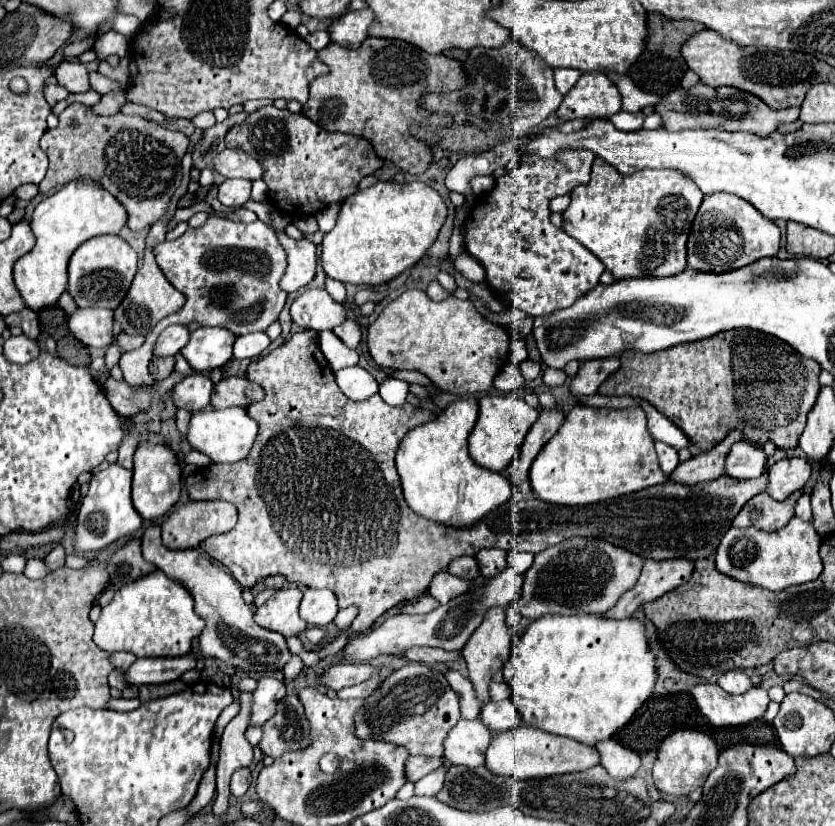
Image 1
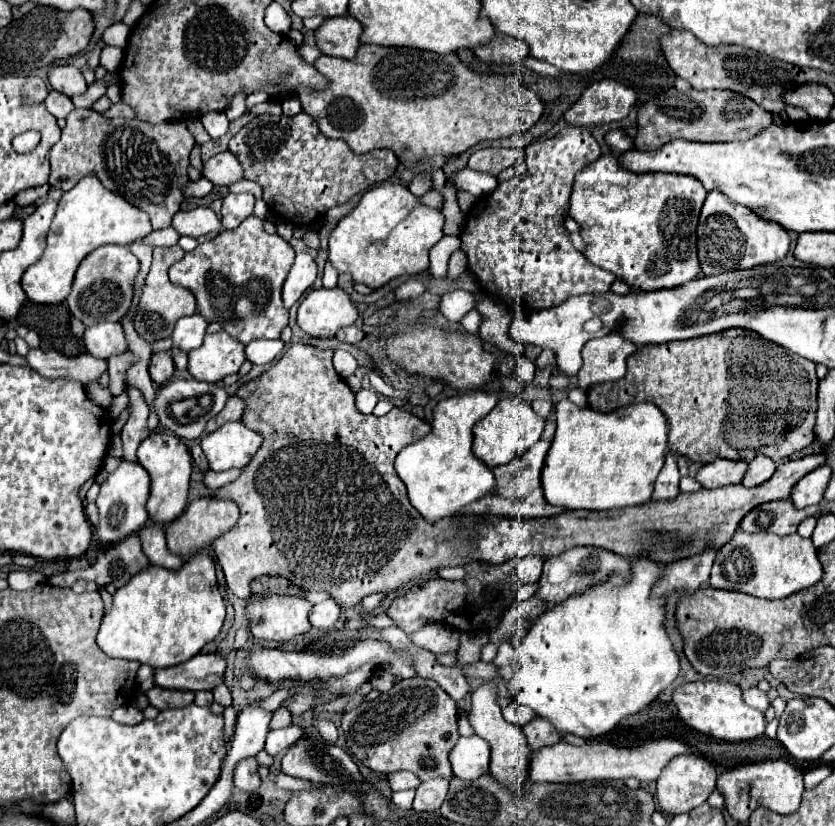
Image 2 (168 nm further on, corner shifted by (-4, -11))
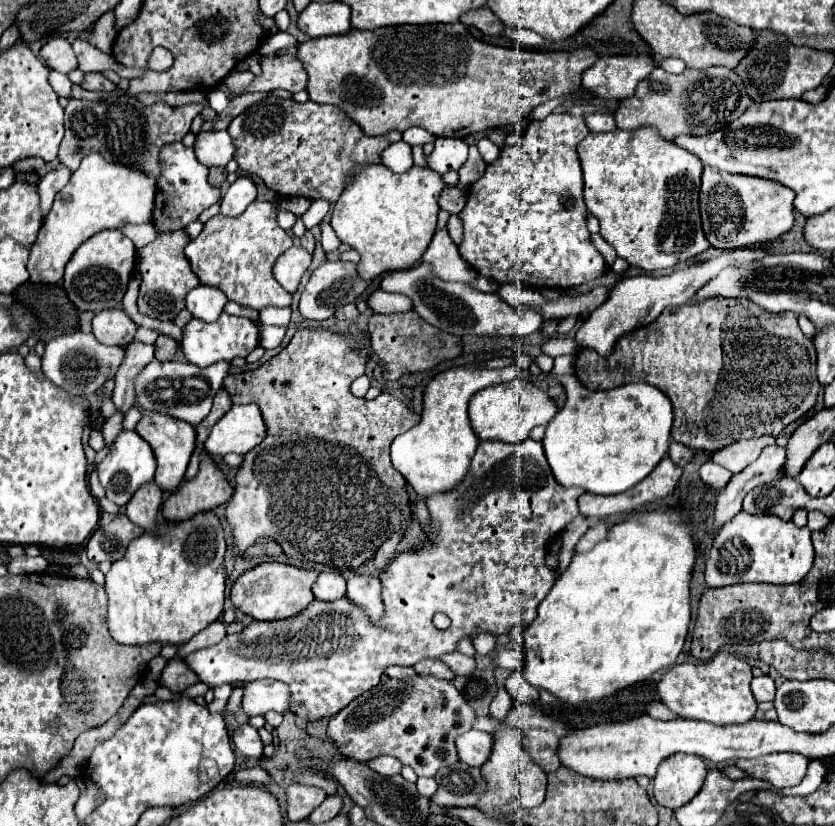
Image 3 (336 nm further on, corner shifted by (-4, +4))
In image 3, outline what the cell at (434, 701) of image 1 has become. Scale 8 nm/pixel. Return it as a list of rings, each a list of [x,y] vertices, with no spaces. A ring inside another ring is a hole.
[[[415,675],[407,681],[389,679],[385,683],[379,683],[375,689],[369,689],[367,693],[353,699],[345,709],[341,709],[329,721],[327,735],[335,741],[339,753],[353,757],[357,761],[371,761],[381,755],[393,755],[399,761],[403,761],[403,765],[409,765],[419,777],[435,777],[435,773],[441,767],[451,767],[453,763],[457,763],[455,737],[469,731],[473,719],[475,719],[473,709],[455,689],[453,681],[439,679],[435,675]]]

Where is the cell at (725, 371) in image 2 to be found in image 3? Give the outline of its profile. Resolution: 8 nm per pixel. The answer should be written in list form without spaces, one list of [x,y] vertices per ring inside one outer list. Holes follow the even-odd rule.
[[[709,299],[709,301],[703,301],[699,305],[681,305],[681,307],[667,307],[655,323],[647,325],[647,327],[641,327],[639,331],[633,331],[633,333],[627,333],[623,335],[613,353],[609,357],[601,357],[597,355],[595,351],[591,349],[581,349],[581,353],[577,353],[575,357],[575,377],[591,391],[605,391],[605,389],[615,389],[619,385],[627,385],[627,383],[635,383],[635,381],[645,381],[653,387],[657,387],[659,391],[663,391],[671,403],[673,403],[673,413],[675,413],[675,419],[673,419],[673,431],[671,431],[671,437],[677,441],[677,443],[683,443],[691,449],[701,449],[701,451],[719,451],[723,449],[725,445],[729,443],[735,443],[743,437],[761,437],[761,435],[771,435],[771,437],[779,437],[779,433],[795,423],[797,419],[805,417],[817,403],[817,395],[819,395],[819,381],[817,381],[817,375],[815,375],[815,347],[811,341],[807,341],[797,325],[797,315],[793,313],[785,313],[785,315],[773,315],[773,313],[767,313],[763,309],[759,309],[755,303],[747,301],[747,299]]]

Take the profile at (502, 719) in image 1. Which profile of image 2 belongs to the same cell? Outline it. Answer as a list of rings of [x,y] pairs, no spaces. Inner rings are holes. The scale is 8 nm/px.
[[[511,700],[507,708],[503,708],[503,718],[519,728],[523,728],[523,724],[531,722],[535,718],[535,712],[531,708],[527,708],[525,704],[519,704],[517,700]]]

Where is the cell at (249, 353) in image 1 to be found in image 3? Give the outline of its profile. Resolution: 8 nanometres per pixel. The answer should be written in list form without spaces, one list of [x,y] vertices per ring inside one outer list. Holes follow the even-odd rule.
[[[259,323],[259,345],[263,349],[275,349],[285,337],[285,331],[285,327],[267,327]]]

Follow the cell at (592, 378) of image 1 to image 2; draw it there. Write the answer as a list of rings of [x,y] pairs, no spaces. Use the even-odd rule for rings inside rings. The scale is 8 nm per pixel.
[[[619,332],[589,340],[581,352],[583,368],[577,374],[579,386],[587,390],[591,384],[621,380],[625,376],[625,360],[635,350],[637,346],[623,338]]]

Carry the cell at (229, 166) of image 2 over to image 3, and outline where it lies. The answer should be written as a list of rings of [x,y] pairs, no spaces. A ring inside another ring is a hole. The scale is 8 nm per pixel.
[[[201,131],[193,151],[197,159],[207,167],[225,167],[235,155],[235,143],[227,131]]]

